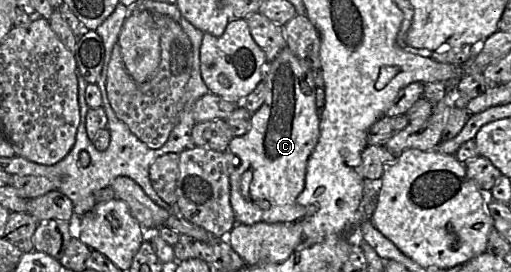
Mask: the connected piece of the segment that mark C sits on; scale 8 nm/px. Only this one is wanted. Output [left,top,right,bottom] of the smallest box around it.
[228,47,319,225]

